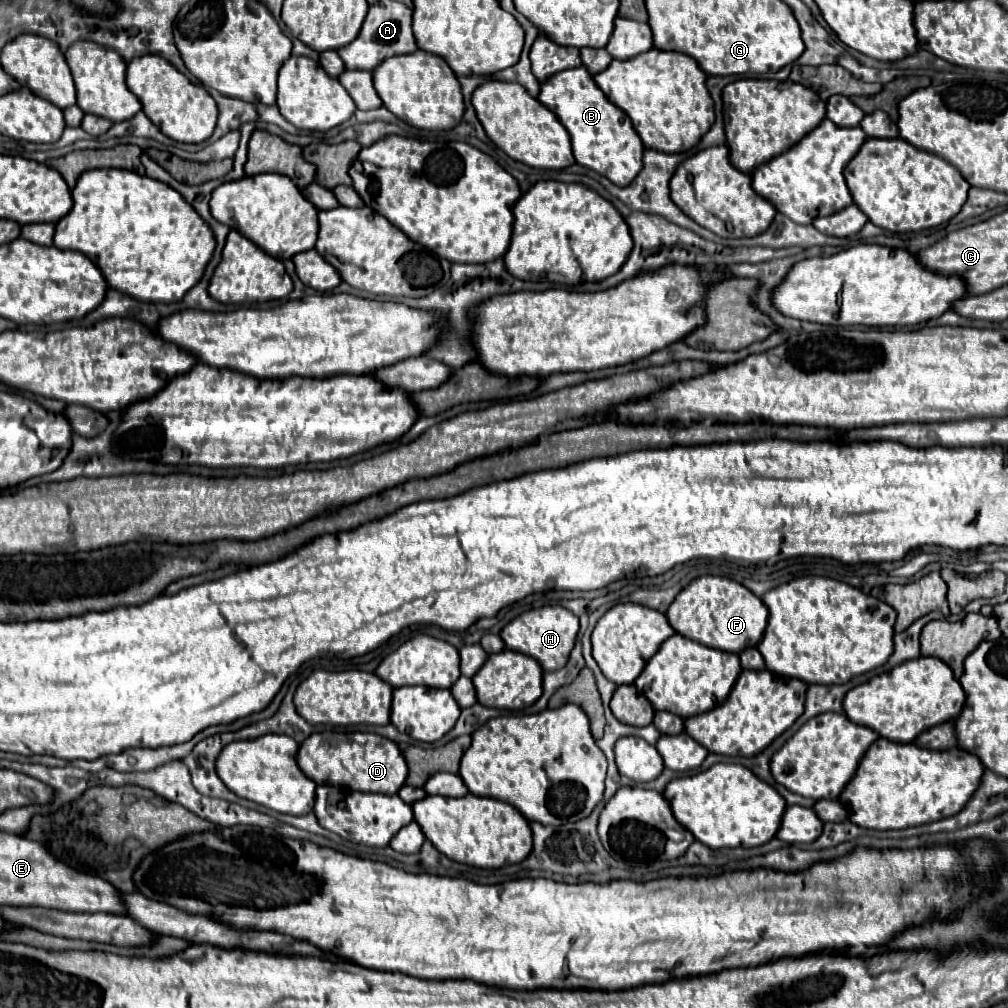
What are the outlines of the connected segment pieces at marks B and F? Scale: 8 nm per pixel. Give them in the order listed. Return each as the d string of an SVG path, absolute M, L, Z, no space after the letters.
M585 66L553 74L543 82L539 100L555 112L559 122L567 128L577 164L595 170L617 186L627 186L641 172L645 150L641 138L633 130L629 116L605 98Z
M701 576L693 580L685 590L677 594L667 610L669 624L675 628L675 632L709 648L735 654L759 644L767 626L767 616L767 606L759 596L735 580L723 576Z

